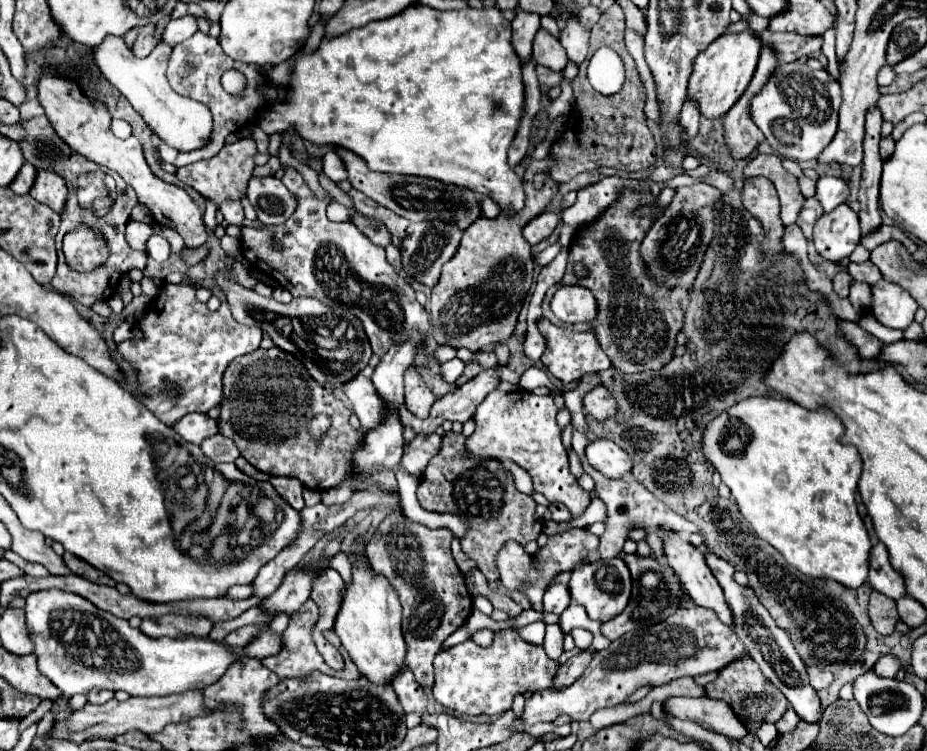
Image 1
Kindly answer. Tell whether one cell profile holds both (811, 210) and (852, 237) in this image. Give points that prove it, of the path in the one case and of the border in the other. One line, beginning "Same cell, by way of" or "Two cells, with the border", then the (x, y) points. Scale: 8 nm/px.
Two cells, with the border (811, 242), (813, 240), (814, 225), (816, 224), (816, 221), (818, 221), (818, 219), (823, 215), (823, 213)

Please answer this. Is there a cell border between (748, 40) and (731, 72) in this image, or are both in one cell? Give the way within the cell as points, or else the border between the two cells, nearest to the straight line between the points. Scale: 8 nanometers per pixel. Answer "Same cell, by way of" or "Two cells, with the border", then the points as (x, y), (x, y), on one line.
Same cell, by way of (734, 55)

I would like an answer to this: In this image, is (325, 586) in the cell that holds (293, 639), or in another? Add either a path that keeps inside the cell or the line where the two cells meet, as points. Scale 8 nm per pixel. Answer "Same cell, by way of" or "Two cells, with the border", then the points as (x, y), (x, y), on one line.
Two cells, with the border (310, 598), (319, 609), (317, 623), (311, 630), (311, 638), (319, 649)

